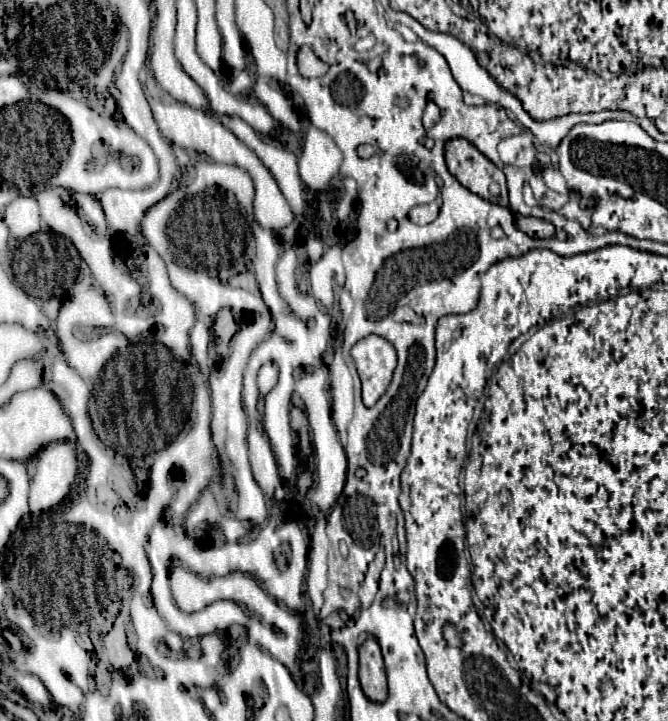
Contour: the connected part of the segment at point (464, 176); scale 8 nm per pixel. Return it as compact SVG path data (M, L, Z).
M451 139L445 147L445 159L449 173L455 175L461 185L495 205L509 207L503 171L495 167L483 153L479 153L469 141Z

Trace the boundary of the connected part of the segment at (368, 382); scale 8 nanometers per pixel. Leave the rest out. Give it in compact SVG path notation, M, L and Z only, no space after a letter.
M367 335L353 345L351 357L363 383L363 403L371 407L391 383L397 367L397 351L385 337Z

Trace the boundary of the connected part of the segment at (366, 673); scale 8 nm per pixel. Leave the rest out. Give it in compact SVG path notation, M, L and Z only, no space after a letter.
M369 637L359 647L359 681L365 695L373 701L387 699L387 677L383 667L383 655L375 637Z

